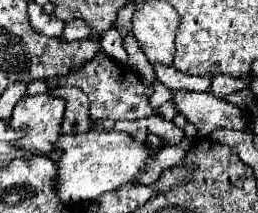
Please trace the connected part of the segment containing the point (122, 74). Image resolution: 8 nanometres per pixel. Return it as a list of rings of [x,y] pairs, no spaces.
[[[97,51],[97,55],[89,61],[83,63],[81,69],[77,71],[69,71],[69,75],[57,79],[57,85],[75,85],[79,89],[83,89],[89,97],[91,103],[91,119],[93,121],[101,121],[101,119],[147,119],[147,117],[157,117],[159,109],[153,109],[149,105],[147,93],[145,93],[145,85],[139,79],[139,75],[135,71],[131,71],[129,65],[125,63],[113,63],[115,59],[107,57],[103,51]]]

